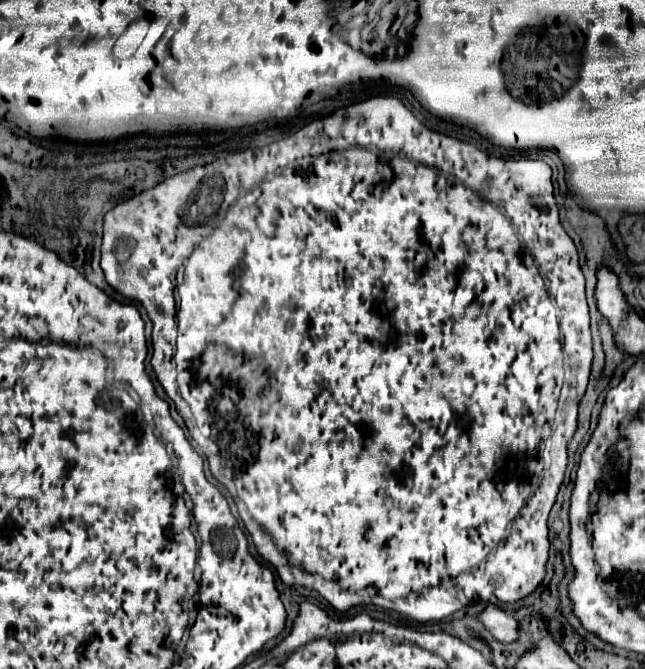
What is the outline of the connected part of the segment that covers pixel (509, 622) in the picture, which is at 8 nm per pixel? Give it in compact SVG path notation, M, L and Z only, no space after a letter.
M489 604L479 614L479 620L499 642L511 644L519 640L519 622L511 614L507 614L503 608Z

